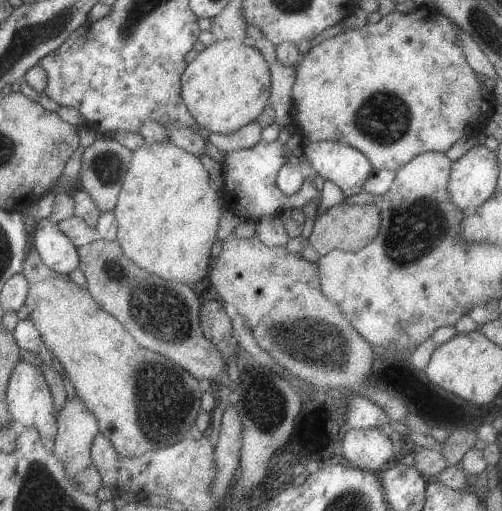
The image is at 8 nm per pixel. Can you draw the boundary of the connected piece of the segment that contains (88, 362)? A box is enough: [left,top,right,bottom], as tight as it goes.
[21,244,200,458]

